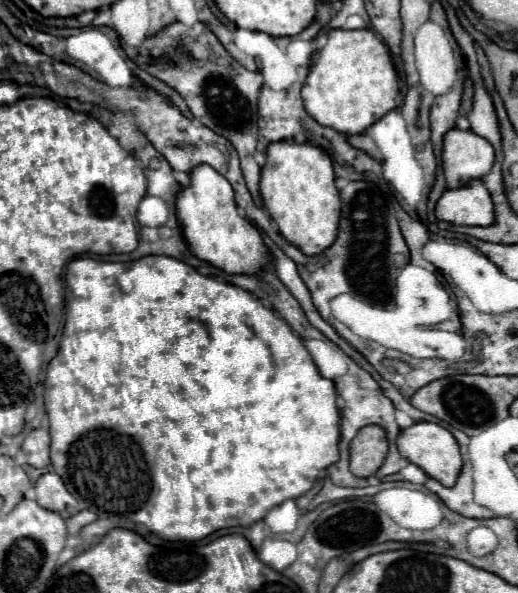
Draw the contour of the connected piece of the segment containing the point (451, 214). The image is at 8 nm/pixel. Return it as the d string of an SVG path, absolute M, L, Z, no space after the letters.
M472 180L470 186L446 190L436 204L436 218L456 226L492 226L496 222L490 192L482 180Z

